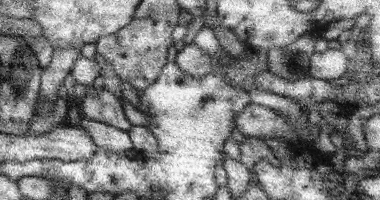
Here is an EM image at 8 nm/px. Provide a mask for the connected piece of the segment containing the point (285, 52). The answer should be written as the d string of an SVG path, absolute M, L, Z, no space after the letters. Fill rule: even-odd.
M304 34L286 48L267 50L267 70L288 82L309 77L310 58L315 53L315 44L312 34Z

